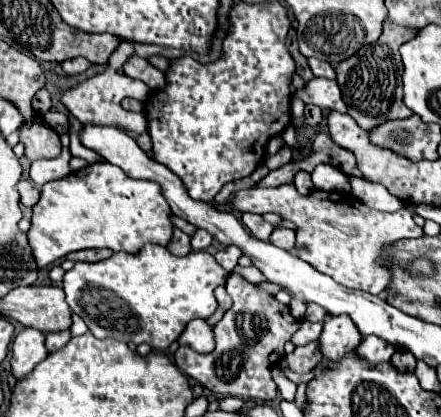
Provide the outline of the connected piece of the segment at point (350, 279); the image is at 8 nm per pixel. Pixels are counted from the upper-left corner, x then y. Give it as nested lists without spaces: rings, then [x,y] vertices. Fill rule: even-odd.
[[[294,186],[276,188],[252,188],[236,192],[232,200],[240,212],[274,212],[298,226],[294,254],[304,262],[310,262],[316,270],[332,276],[336,282],[348,288],[380,294],[390,286],[392,280],[392,258],[384,254],[386,246],[402,238],[420,238],[424,230],[414,222],[410,210],[400,208],[398,212],[370,210],[362,202],[340,192],[314,190],[308,196],[300,196]]]

